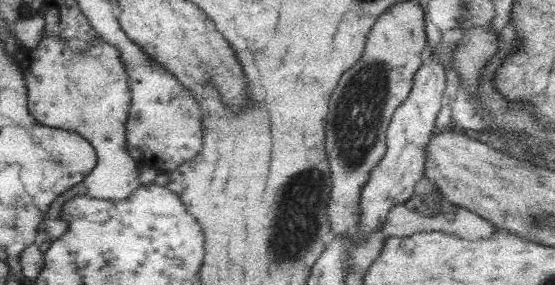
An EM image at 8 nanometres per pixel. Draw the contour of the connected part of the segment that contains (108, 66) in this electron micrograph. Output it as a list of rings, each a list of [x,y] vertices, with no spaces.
[[[42,30],[42,38],[35,49],[31,49],[30,56],[26,58],[28,66],[24,64],[22,72],[27,80],[29,90],[29,108],[32,116],[40,124],[52,128],[72,130],[90,140],[97,152],[97,165],[94,170],[75,187],[69,188],[65,193],[51,204],[48,216],[58,220],[63,216],[64,204],[70,202],[74,196],[89,196],[104,200],[124,200],[130,198],[132,193],[141,187],[140,169],[136,160],[128,154],[127,148],[127,120],[132,106],[132,91],[128,70],[121,61],[121,49],[106,41],[94,41],[86,51],[73,49],[66,39],[58,35],[47,35]]]

